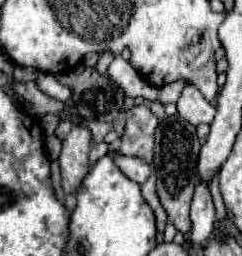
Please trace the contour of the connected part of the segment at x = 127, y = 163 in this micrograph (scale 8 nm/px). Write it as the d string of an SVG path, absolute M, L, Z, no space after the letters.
M114 154L114 164L120 168L122 174L126 174L130 180L142 184L150 176L150 166L136 156L124 156L124 154Z

